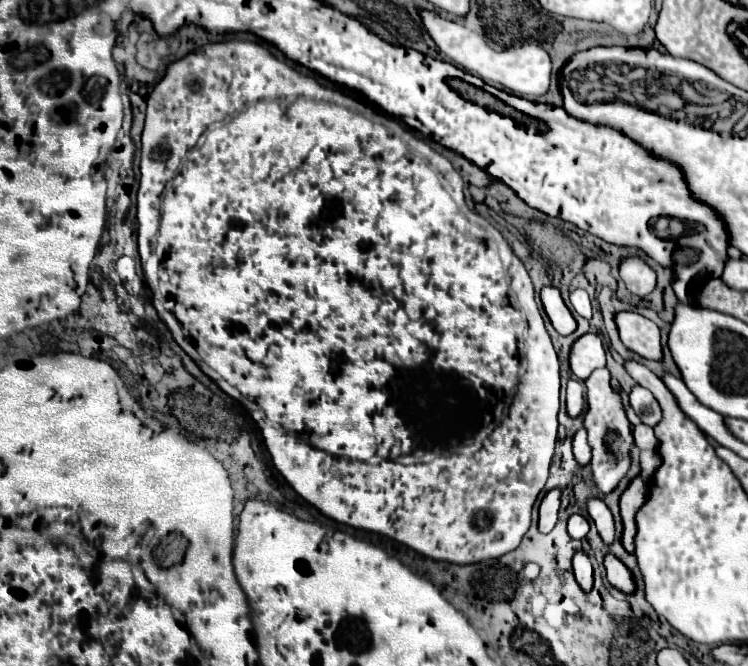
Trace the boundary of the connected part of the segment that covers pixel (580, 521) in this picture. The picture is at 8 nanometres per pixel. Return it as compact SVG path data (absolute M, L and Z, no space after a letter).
M572 514L568 518L568 532L572 538L576 540L582 540L586 534L588 534L588 520L580 514Z

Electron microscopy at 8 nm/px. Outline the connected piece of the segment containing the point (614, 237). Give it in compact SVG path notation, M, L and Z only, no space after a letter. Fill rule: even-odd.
M546 104L546 116L538 116L538 120L546 122L550 130L536 132L510 120L506 128L478 140L478 148L470 152L468 160L482 170L490 168L490 176L502 180L530 208L562 218L608 244L640 248L660 266L674 268L672 250L678 248L682 236L682 246L698 248L700 258L692 268L674 272L674 292L682 304L694 304L692 288L700 290L704 280L722 276L730 242L724 220L714 208L692 196L682 168L648 152L620 130L578 120L564 108ZM662 218L668 222L668 230L658 232L656 222Z

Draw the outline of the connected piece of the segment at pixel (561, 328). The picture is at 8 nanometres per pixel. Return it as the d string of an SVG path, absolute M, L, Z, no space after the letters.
M546 286L546 288L542 288L540 296L542 296L544 310L546 310L552 326L556 328L556 332L562 334L562 336L572 334L576 330L576 320L570 314L570 310L566 308L566 304L560 296L560 290L554 288L554 286Z

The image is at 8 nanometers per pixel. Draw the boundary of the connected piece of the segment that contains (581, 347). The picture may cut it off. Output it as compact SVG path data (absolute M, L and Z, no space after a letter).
M592 332L580 336L570 348L570 368L574 376L584 380L600 366L606 366L606 354L600 336Z

